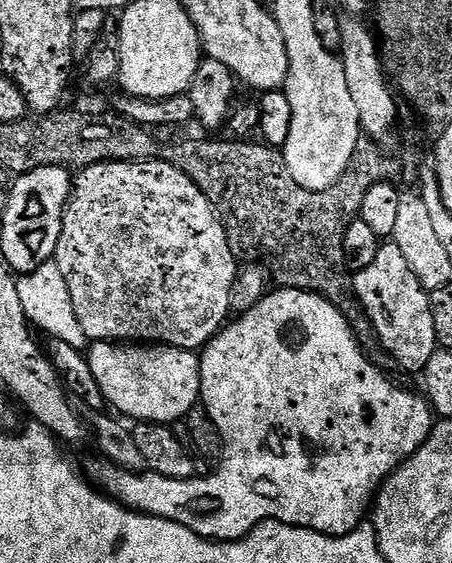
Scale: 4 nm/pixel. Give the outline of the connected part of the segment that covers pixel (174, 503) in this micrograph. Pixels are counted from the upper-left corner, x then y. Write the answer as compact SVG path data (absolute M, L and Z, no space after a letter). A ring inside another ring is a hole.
M289 287L269 290L268 294L258 301L258 305L254 305L249 311L243 312L239 317L233 318L231 322L221 327L220 332L204 346L198 356L202 406L220 430L220 435L228 435L228 439L222 444L220 468L209 479L200 479L201 477L195 476L186 479L170 478L154 474L153 471L147 469L128 471L125 467L110 463L103 457L96 457L96 460L89 465L87 474L94 480L95 486L108 498L116 500L128 510L138 511L141 515L169 519L178 525L186 525L186 529L198 533L203 539L214 539L217 543L230 543L234 539L246 537L256 526L267 519L310 529L323 535L348 535L365 522L376 498L376 492L384 484L384 480L424 444L434 426L434 412L427 398L420 396L419 399L414 392L403 391L402 388L395 387L388 380L391 378L381 371L369 356L364 354L346 317L342 317L342 313L338 313L338 309L330 305L330 301L309 291L299 291Z

